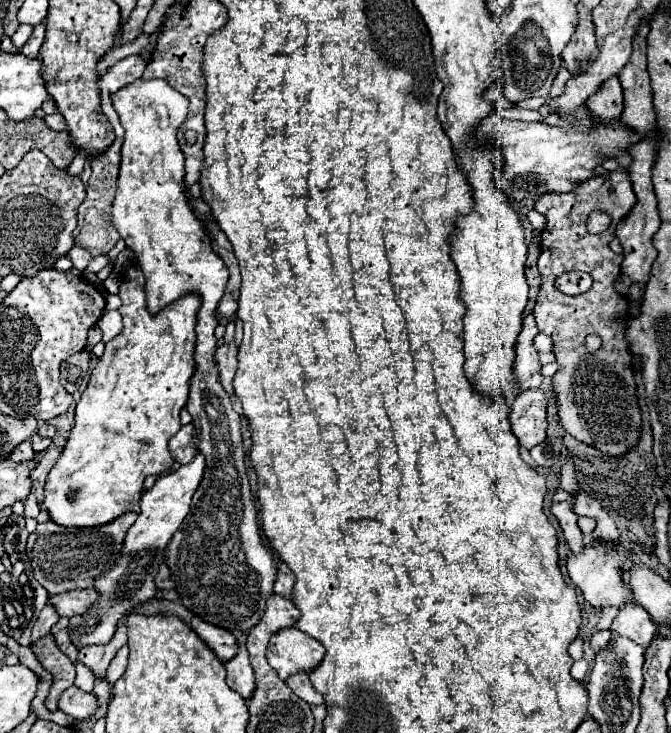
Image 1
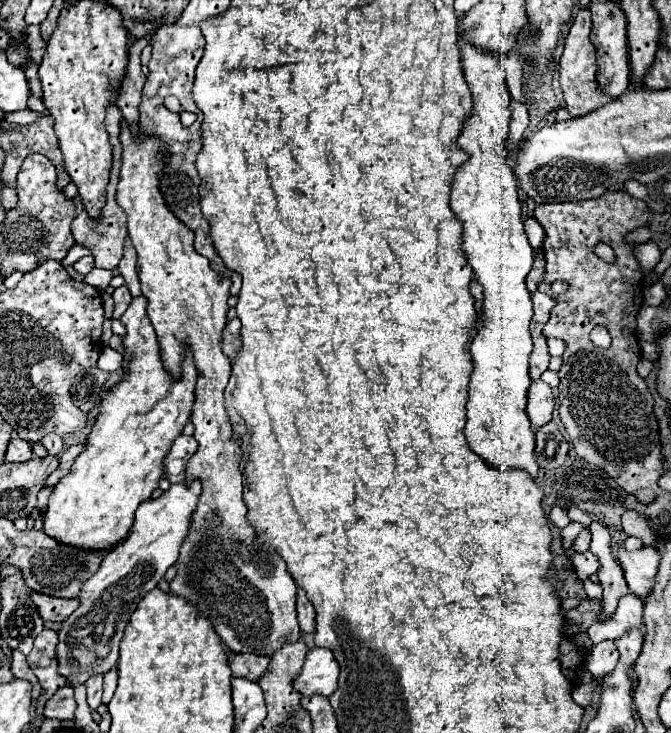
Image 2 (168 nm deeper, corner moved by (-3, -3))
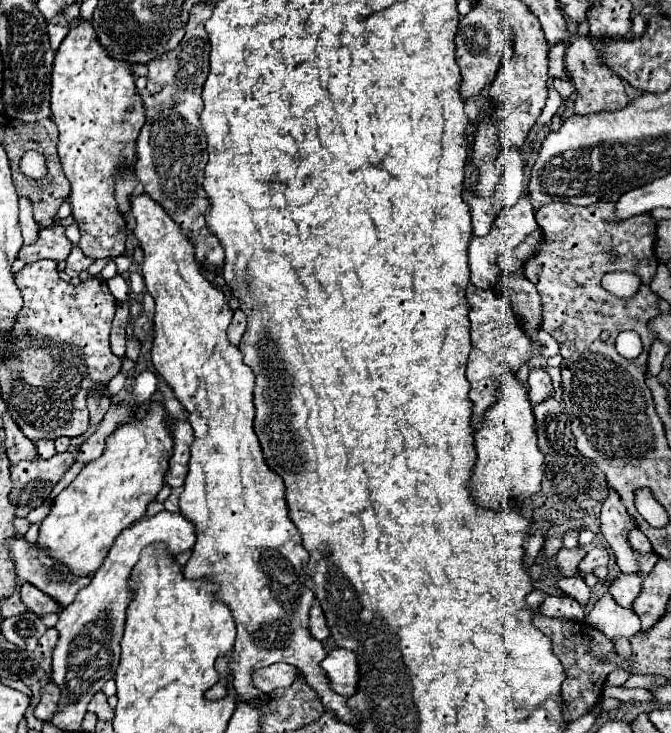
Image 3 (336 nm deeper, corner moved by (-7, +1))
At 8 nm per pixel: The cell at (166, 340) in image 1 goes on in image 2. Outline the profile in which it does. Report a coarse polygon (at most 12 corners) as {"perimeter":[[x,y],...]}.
{"perimeter":[[146,298],[128,372],[98,406],[44,532],[82,548],[128,536],[190,420],[196,366],[160,356]]}

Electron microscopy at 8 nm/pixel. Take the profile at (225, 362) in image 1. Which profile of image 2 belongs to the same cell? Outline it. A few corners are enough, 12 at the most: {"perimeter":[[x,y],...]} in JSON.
{"perimeter":[[240,318],[224,328],[222,350],[234,362],[242,346]]}

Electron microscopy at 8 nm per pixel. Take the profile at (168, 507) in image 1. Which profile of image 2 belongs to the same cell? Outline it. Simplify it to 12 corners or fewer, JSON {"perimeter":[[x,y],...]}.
{"perimeter":[[200,482],[142,502],[60,630],[70,684],[116,666],[176,562]]}

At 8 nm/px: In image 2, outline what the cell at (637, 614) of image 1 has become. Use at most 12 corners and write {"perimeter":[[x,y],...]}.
{"perimeter":[[634,594],[620,598],[606,622],[594,622],[588,634],[594,644],[622,638],[644,626],[644,602]]}

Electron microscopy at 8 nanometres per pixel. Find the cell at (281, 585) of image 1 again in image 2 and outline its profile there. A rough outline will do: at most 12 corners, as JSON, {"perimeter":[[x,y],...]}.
{"perimeter":[[298,588],[298,622],[304,634],[314,632],[314,606]]}

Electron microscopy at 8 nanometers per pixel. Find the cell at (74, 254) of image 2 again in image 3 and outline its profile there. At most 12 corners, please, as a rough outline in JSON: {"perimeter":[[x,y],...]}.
{"perimeter":[[72,26],[52,120],[78,246],[122,256],[116,174],[146,122],[134,76]]}

